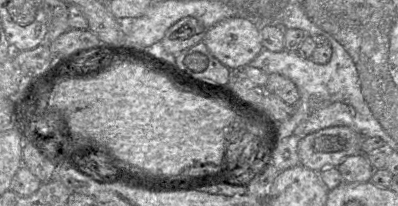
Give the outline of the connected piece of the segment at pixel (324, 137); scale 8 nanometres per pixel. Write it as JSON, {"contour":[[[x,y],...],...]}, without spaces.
{"contour":[[[333,126],[305,136],[298,144],[299,164],[316,172],[338,167],[348,156],[361,153],[363,136],[347,126]]]}

